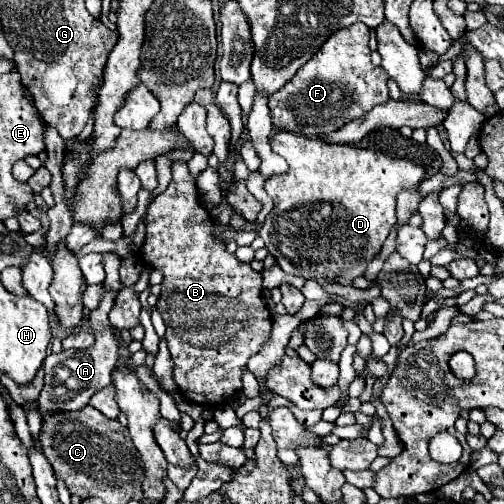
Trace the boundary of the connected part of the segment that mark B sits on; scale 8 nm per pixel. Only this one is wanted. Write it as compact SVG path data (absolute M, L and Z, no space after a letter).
M178 159L172 161L172 181L170 181L168 189L160 197L156 197L156 201L150 203L150 207L148 207L148 213L146 213L146 241L140 247L140 253L138 255L140 255L140 259L146 265L150 265L150 267L154 267L154 269L158 269L158 271L164 273L164 283L162 283L164 287L162 287L162 293L158 297L158 305L156 307L158 307L158 311L160 311L164 323L166 323L166 339L168 339L170 357L172 357L172 377L174 377L176 385L180 387L180 391L192 403L198 403L198 405L204 405L204 407L224 405L224 403L228 403L228 399L232 399L242 389L242 369L246 367L248 359L252 355L256 355L258 349L266 343L266 339L270 337L270 329L272 329L272 315L270 315L270 311L268 311L268 307L266 307L266 303L262 299L262 275L256 273L256 271L252 271L250 265L242 265L232 253L228 253L226 251L226 245L222 241L218 241L212 235L212 231L214 231L214 221L208 217L206 209L202 207L202 203L198 199L196 181L192 179L192 175L188 171L186 161L178 161Z

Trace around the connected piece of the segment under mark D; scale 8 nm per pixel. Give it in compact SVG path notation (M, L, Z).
M278 131L272 141L272 151L278 153L280 157L284 157L288 161L288 171L278 175L278 177L268 177L266 183L264 183L264 189L266 193L274 199L274 209L272 213L266 217L264 221L264 227L260 229L260 237L264 239L266 243L266 249L274 255L274 259L278 261L278 265L290 273L290 275L298 275L298 277L304 277L304 279L314 279L318 281L320 285L324 283L340 283L340 285L352 285L352 281L360 275L364 275L366 271L366 265L374 259L376 253L380 253L390 229L396 225L396 195L402 191L402 189L408 189L412 185L416 185L422 177L424 177L424 167L410 161L410 159L396 159L396 157L390 157L390 155L384 155L384 153L378 153L378 151L372 151L372 149L360 149L360 147L354 147L352 145L338 145L336 143L328 143L320 137L304 137L304 135L292 135L288 131Z

